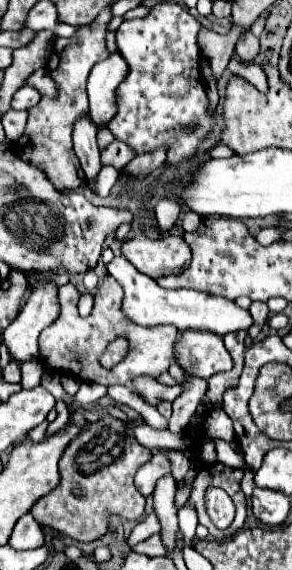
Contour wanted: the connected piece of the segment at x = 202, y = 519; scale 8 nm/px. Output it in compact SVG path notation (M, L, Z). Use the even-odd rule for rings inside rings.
M216 462L216 464L210 464L210 466L200 466L198 474L196 474L194 482L192 482L192 492L190 492L190 498L188 498L186 506L192 506L196 510L198 522L204 524L204 526L208 526L210 536L216 538L216 540L224 540L224 538L232 536L236 530L242 528L242 524L246 520L246 498L240 492L240 480L242 480L242 476L244 476L244 470L228 468L228 466L220 464L220 462ZM208 486L218 486L218 488L226 490L230 494L234 506L236 506L236 518L230 524L230 528L226 528L226 530L216 528L210 522L210 518L208 518L208 514L204 510L204 490Z

